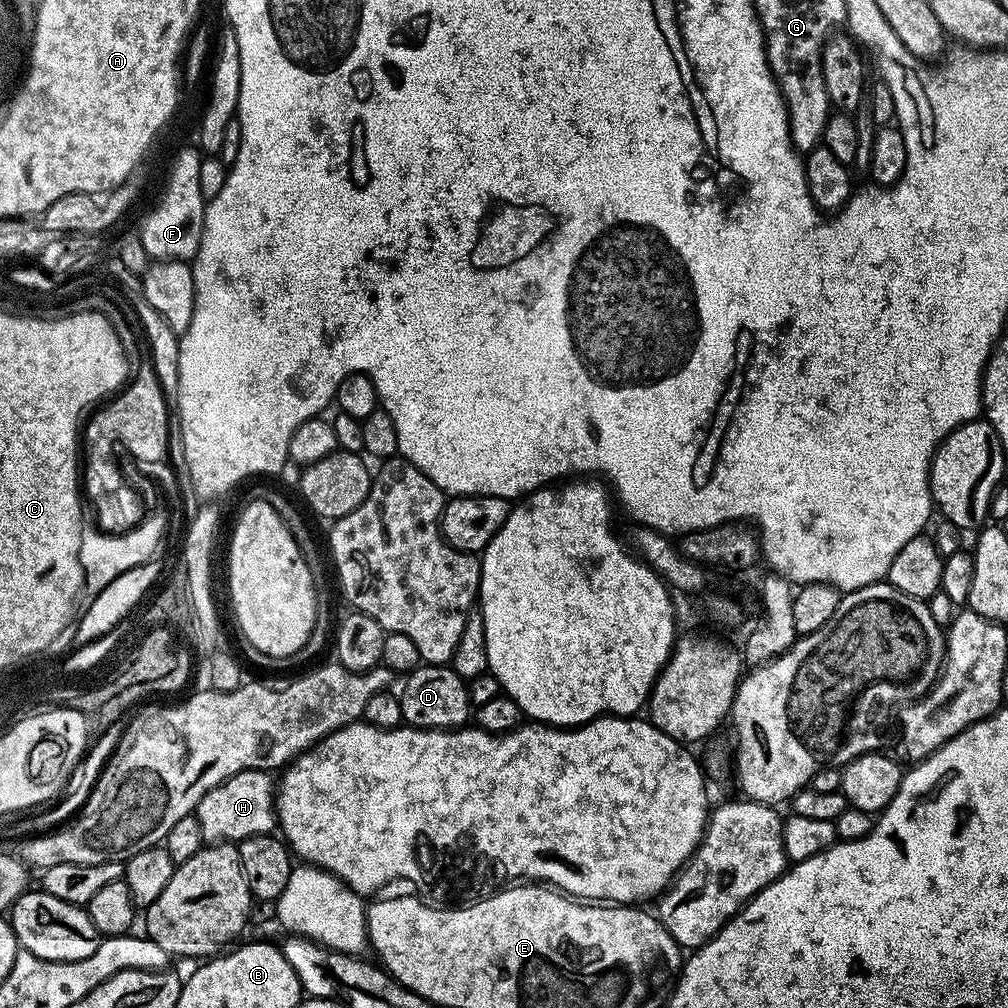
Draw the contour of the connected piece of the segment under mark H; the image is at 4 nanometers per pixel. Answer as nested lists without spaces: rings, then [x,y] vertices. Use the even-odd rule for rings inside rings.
[[[247,768],[226,778],[214,790],[202,794],[194,815],[202,826],[205,845],[248,840],[251,836],[269,835],[277,827],[276,789],[273,773],[262,768]]]

